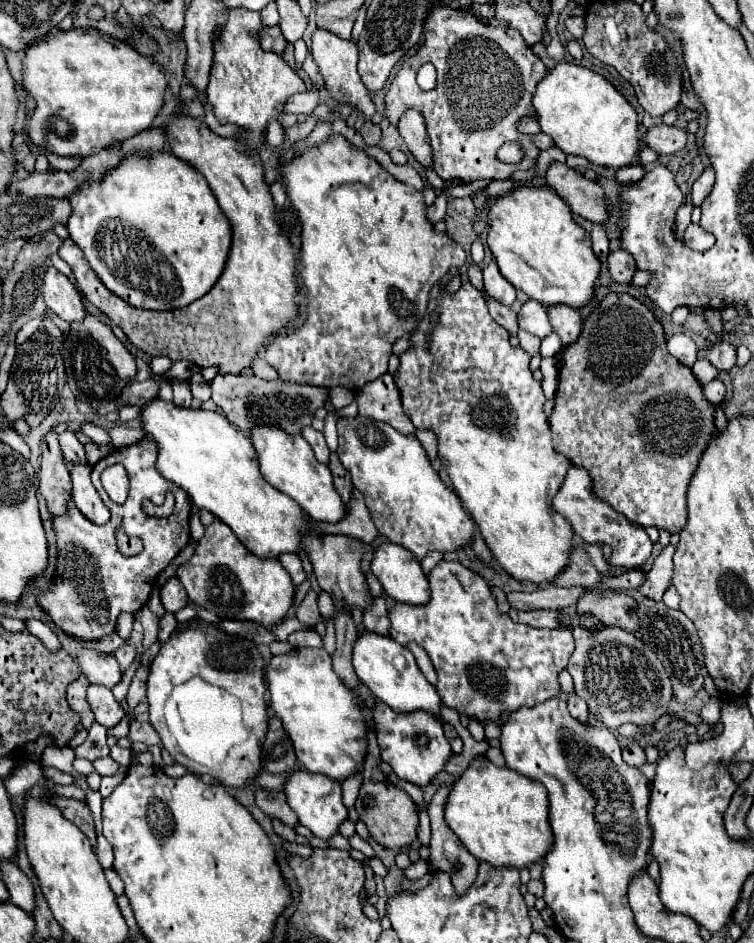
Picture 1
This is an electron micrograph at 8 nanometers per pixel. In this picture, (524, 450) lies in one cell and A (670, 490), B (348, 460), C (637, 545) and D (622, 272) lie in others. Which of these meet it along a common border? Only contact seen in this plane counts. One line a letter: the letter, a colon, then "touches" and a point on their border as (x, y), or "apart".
A: touches (553, 446)
B: touches (465, 508)
C: touches (558, 511)
D: apart

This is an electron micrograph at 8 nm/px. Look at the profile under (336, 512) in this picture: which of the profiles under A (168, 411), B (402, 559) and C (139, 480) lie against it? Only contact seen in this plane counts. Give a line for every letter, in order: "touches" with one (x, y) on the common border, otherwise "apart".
A: touches (272, 485)
B: apart
C: apart

